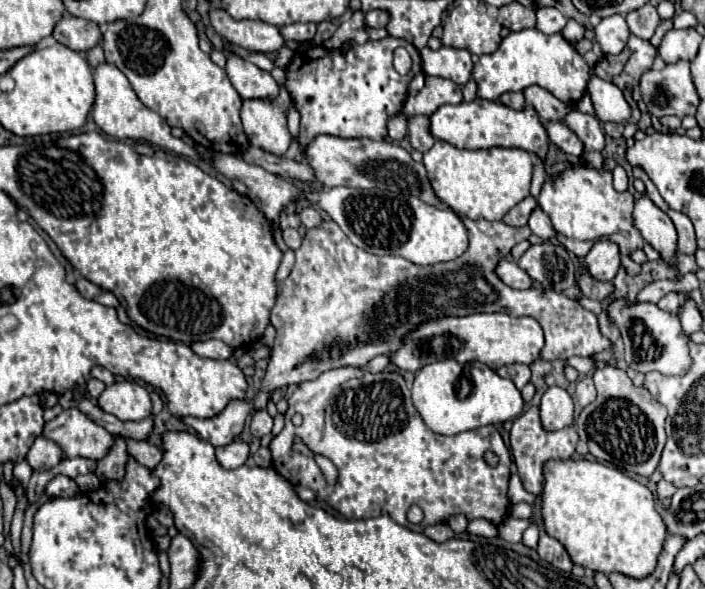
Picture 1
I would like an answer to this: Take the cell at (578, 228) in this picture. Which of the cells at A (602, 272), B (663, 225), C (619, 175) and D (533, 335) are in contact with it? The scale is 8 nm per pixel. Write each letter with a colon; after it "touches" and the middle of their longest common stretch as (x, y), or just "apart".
A: touches (608, 239)
B: touches (633, 225)
C: touches (614, 186)
D: apart

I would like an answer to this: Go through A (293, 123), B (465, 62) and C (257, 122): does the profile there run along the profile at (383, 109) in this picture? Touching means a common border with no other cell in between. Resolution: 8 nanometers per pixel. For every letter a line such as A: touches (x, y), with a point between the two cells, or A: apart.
A: touches (298, 113)
B: touches (421, 60)
C: touches (286, 89)

